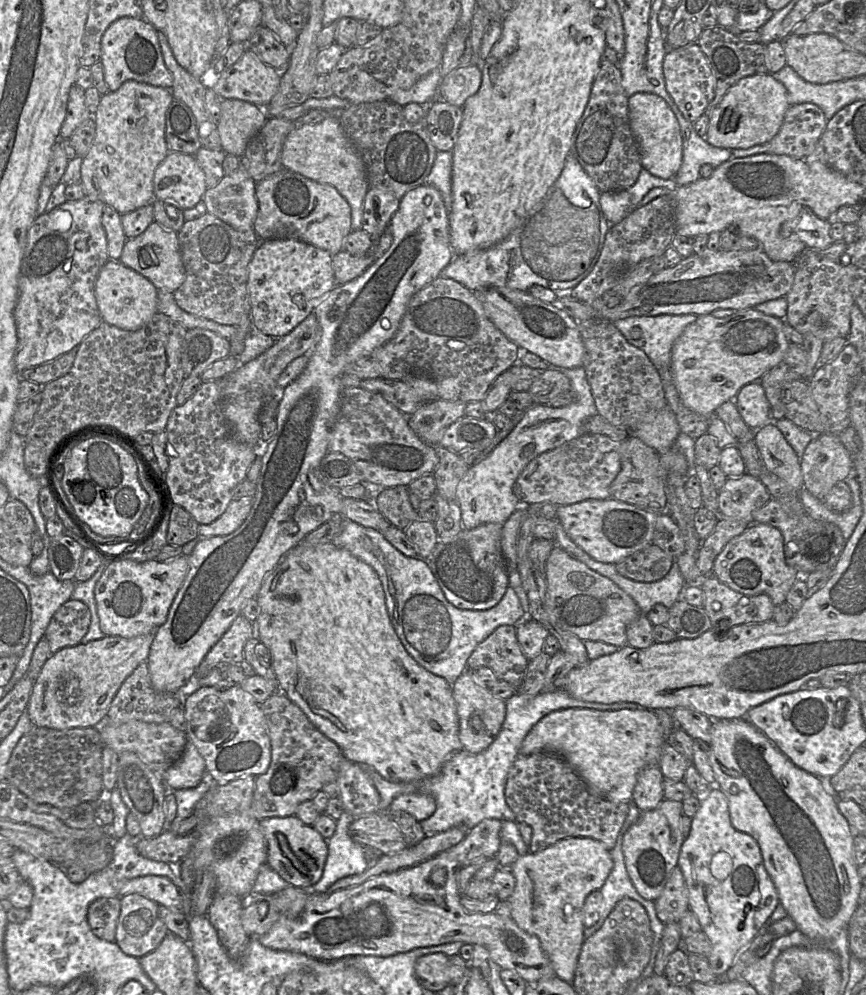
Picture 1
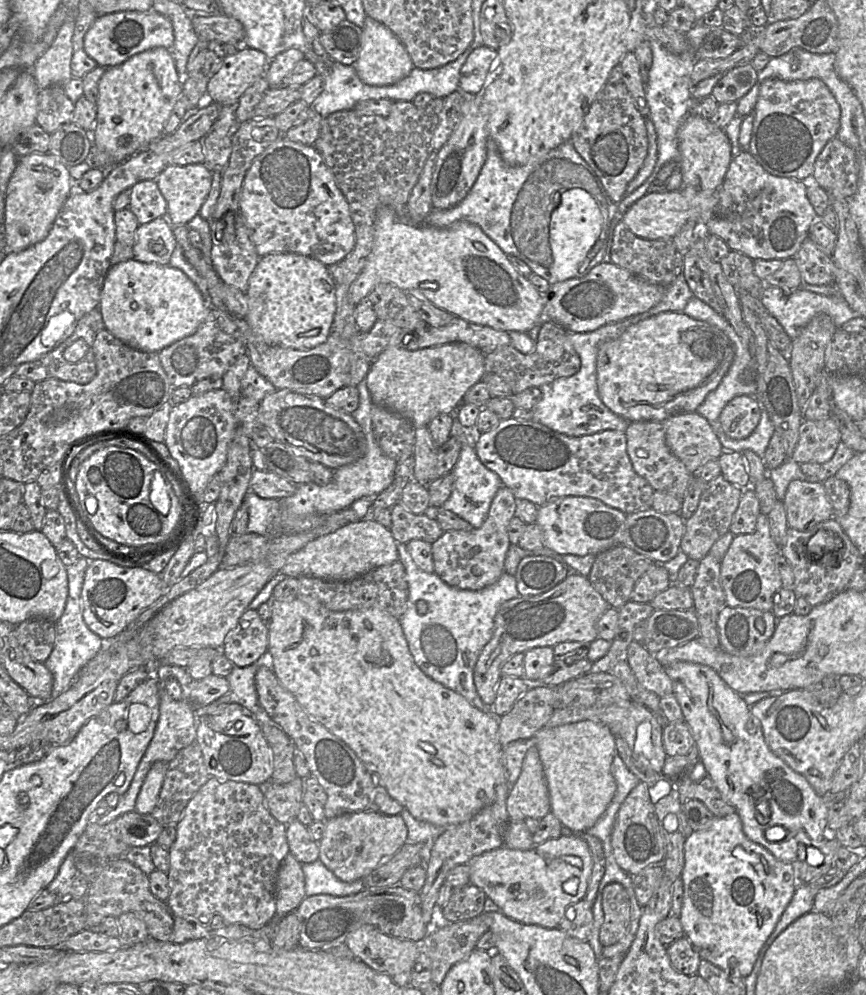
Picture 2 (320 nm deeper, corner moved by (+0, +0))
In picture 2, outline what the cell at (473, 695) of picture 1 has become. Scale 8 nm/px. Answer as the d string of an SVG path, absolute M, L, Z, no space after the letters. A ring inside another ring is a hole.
M570 571L563 581L547 592L533 596L519 595L505 601L495 615L492 637L474 666L474 685L482 701L492 705L502 677L501 667L514 654L535 647L554 647L562 642L591 643L598 638L597 622L609 607L588 577L574 571Z

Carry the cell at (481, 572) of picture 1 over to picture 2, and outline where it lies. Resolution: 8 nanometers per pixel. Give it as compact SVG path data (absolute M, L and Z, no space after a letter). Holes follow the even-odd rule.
M501 486L481 527L469 531L444 531L431 544L434 573L447 585L457 589L480 590L495 583L505 572L505 558L511 545L508 525L515 516L515 510L516 498L512 491Z

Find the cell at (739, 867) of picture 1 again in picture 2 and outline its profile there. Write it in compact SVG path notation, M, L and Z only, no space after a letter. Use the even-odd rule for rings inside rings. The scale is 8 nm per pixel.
M737 813L715 818L708 828L692 832L684 841L683 852L683 895L678 918L685 937L701 959L732 976L745 978L798 886L792 864L777 860L763 846L749 840Z

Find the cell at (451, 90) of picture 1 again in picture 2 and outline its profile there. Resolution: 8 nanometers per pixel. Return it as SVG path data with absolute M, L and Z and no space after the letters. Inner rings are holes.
M481 45L478 48L476 48L467 58L465 63L460 69L460 78L459 78L459 90L464 93L464 95L475 95L478 93L481 93L481 91L484 89L486 83L489 81L489 72L493 72L493 69L491 71L491 65L494 59L497 57L497 51L493 50L487 46Z

